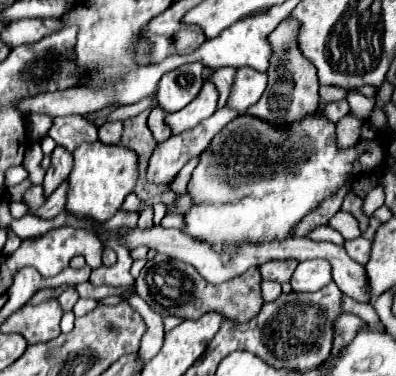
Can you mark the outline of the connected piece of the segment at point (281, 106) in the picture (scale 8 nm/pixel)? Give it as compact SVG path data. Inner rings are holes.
M288 18L278 24L278 28L270 34L270 44L274 48L272 66L268 70L268 88L264 90L264 96L248 108L248 114L254 118L266 120L276 126L288 126L292 122L300 122L306 116L312 116L318 110L318 78L316 68L302 56L298 44L298 22Z

